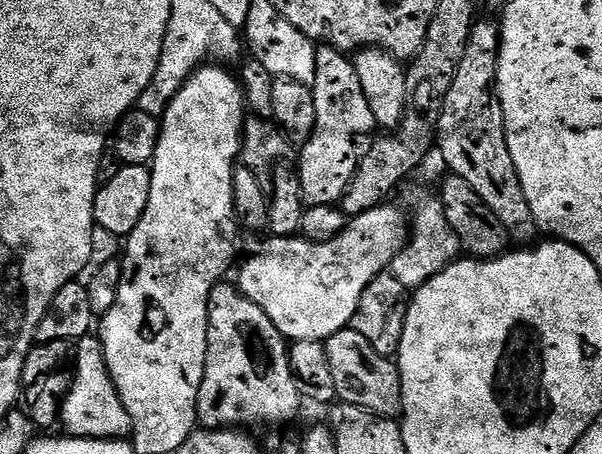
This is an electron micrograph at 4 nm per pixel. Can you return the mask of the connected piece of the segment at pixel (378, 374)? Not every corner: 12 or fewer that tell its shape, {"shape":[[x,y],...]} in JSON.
{"shape":[[346,329],[324,340],[337,399],[401,413],[401,372]]}

